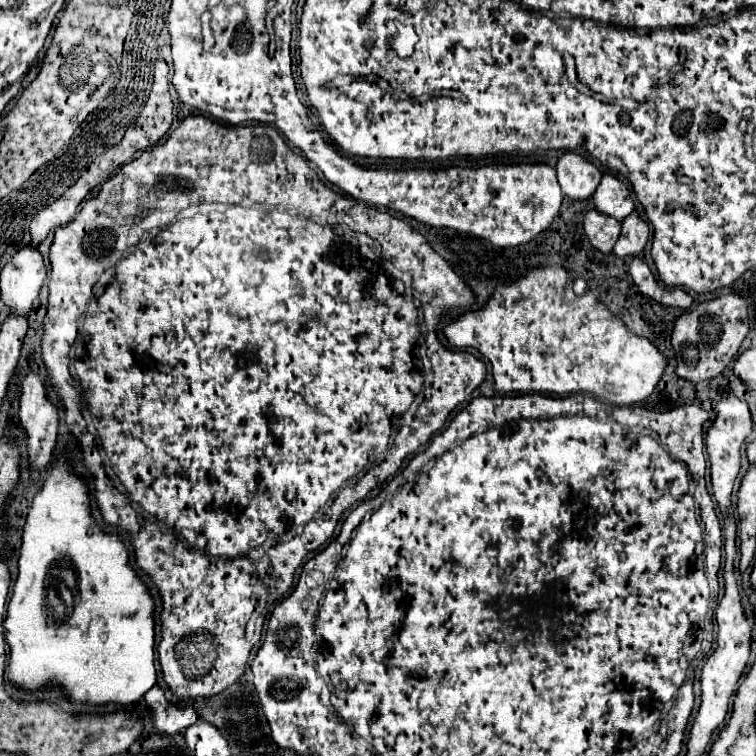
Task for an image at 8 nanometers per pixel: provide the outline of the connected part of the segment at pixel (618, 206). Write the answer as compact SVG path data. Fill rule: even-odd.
M612 174L602 176L602 182L596 188L592 202L598 212L602 212L618 222L622 222L634 210L634 202L630 198L628 186Z

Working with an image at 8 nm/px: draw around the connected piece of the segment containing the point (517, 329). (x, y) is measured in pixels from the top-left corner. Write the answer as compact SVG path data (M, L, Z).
M546 266L528 272L524 278L510 286L498 286L484 310L466 312L444 328L448 342L456 348L476 348L492 364L496 388L500 392L550 392L550 394L574 394L588 392L608 404L626 406L648 398L664 368L664 356L646 338L634 336L626 330L620 318L612 316L604 304L596 302L592 292L586 292L576 302L564 300L564 288L568 284L568 272L560 266Z

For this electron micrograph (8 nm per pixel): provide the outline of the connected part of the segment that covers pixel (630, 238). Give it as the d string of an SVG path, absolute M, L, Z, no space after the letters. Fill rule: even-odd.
M632 212L624 222L622 222L622 234L614 246L614 254L620 258L628 258L628 256L638 256L650 236L650 228L648 224L636 214Z

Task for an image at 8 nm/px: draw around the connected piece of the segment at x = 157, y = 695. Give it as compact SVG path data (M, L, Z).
M158 686L146 692L144 702L150 710L150 718L156 734L164 734L164 736L180 734L182 730L192 726L194 720L198 720L198 714L194 712L194 708L170 704Z

